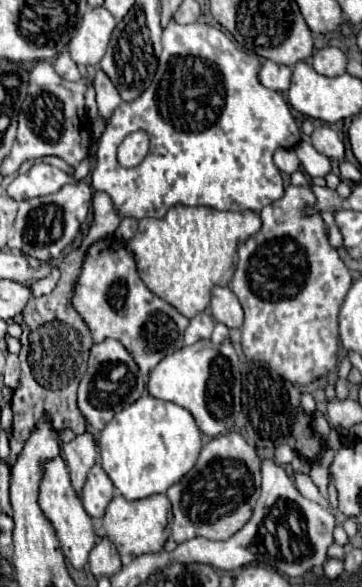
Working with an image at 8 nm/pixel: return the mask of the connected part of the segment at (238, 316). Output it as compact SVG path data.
M213 287L209 309L211 309L211 315L215 317L215 321L219 321L231 329L233 327L239 329L243 325L241 303L237 301L235 293L229 287Z

